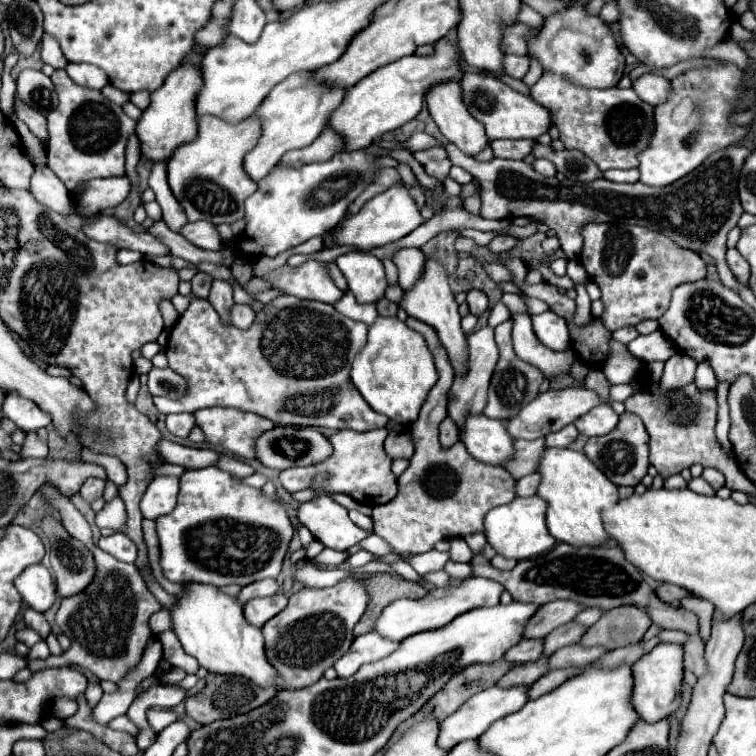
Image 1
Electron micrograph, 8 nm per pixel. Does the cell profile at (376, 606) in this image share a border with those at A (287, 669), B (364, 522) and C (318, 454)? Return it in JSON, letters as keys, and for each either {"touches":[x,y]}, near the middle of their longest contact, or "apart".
{"A":{"touches":[366,608]},"B":"apart","C":"apart"}

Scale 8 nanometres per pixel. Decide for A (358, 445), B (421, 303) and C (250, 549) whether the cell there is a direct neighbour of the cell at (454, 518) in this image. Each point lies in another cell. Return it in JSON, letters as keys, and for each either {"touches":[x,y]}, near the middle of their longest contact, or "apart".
{"A":{"touches":[392,498]},"B":{"touches":[438,339]},"C":"apart"}

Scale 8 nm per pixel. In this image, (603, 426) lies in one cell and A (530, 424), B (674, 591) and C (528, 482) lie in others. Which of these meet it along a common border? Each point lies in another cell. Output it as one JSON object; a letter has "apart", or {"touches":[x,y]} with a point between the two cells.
{"A":{"touches":[588,411]},"B":"apart","C":"apart"}

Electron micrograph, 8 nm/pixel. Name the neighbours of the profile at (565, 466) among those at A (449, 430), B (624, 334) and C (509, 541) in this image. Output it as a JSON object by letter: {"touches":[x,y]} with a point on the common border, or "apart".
{"A":"apart","B":"apart","C":{"touches":[544,517]}}

